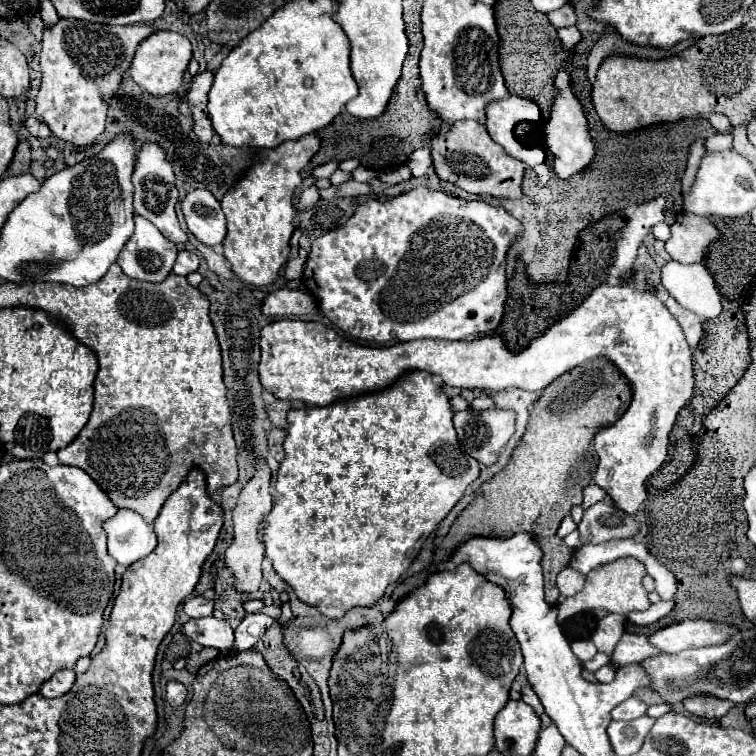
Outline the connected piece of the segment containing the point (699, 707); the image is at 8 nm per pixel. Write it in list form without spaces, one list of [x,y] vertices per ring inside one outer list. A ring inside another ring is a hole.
[[[694,694],[690,698],[684,698],[684,708],[700,718],[722,718],[734,704],[724,698],[716,698],[710,694]]]

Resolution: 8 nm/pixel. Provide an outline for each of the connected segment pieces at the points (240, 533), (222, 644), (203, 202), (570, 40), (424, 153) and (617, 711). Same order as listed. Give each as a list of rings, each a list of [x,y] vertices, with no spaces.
[[[264,458],[256,460],[256,472],[254,476],[248,480],[248,484],[242,488],[238,504],[232,512],[234,516],[234,540],[226,550],[226,564],[232,568],[232,574],[236,578],[236,588],[240,592],[256,592],[262,580],[262,560],[264,560],[264,546],[258,540],[258,524],[262,522],[262,518],[270,512],[272,508],[272,498],[270,498],[270,466]]]
[[[214,616],[210,618],[198,618],[198,620],[188,620],[184,624],[184,634],[190,636],[194,642],[206,648],[216,648],[216,650],[226,650],[234,644],[234,630],[226,620],[218,620]]]
[[[196,188],[186,194],[182,200],[182,212],[188,230],[208,246],[222,244],[226,236],[226,218],[220,208],[220,202],[212,196],[212,192],[204,188]]]
[[[570,26],[570,28],[560,28],[558,30],[558,38],[562,42],[562,46],[566,48],[568,54],[574,52],[574,46],[580,42],[580,32],[576,26]]]
[[[424,148],[424,150],[416,150],[412,152],[410,160],[408,160],[408,166],[412,170],[414,176],[424,176],[426,170],[432,166],[432,156],[430,156],[430,148]]]
[[[628,698],[614,708],[614,720],[636,720],[646,712],[646,704],[638,698]]]

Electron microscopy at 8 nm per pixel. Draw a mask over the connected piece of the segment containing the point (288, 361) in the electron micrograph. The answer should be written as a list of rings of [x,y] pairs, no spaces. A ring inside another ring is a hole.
[[[602,284],[598,286],[576,310],[572,310],[566,318],[556,322],[542,334],[532,340],[532,344],[514,354],[510,352],[500,336],[484,336],[472,342],[448,342],[448,340],[412,340],[394,346],[360,346],[350,340],[338,336],[332,328],[320,322],[302,322],[302,320],[274,320],[262,328],[260,334],[260,382],[280,400],[302,400],[316,406],[328,406],[336,400],[372,394],[378,390],[390,388],[400,376],[412,370],[424,370],[430,374],[442,376],[444,384],[470,388],[470,390],[504,390],[504,388],[522,388],[522,390],[542,390],[560,374],[580,366],[590,358],[604,356],[610,360],[620,374],[630,382],[632,402],[628,410],[608,428],[600,430],[594,438],[594,448],[598,452],[600,464],[594,476],[594,482],[608,492],[614,504],[626,514],[634,514],[638,506],[646,500],[646,480],[652,476],[668,454],[668,434],[676,422],[678,412],[690,402],[694,394],[694,376],[692,376],[692,352],[684,338],[684,332],[678,320],[668,312],[664,302],[656,296],[656,288],[650,284],[644,290],[638,290],[630,284]]]

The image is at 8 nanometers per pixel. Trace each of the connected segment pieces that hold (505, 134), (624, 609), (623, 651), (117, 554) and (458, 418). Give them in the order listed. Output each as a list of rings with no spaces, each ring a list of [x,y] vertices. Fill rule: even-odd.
[[[508,94],[506,98],[492,102],[486,108],[486,128],[490,132],[490,138],[496,144],[500,144],[506,150],[506,154],[518,158],[520,162],[532,168],[532,166],[544,164],[546,154],[542,148],[522,144],[514,136],[516,124],[526,120],[540,120],[540,110],[534,102],[524,100],[520,96]]]
[[[618,558],[614,562],[608,562],[604,566],[594,568],[592,572],[588,572],[586,576],[586,584],[584,588],[572,596],[566,598],[560,606],[558,606],[558,620],[564,622],[580,612],[594,610],[608,610],[608,612],[616,612],[616,614],[628,614],[632,610],[646,610],[650,606],[648,602],[648,592],[642,586],[642,578],[646,576],[646,568],[642,562],[638,562],[636,558]]]
[[[624,634],[620,638],[620,642],[616,644],[612,664],[616,668],[620,668],[624,664],[642,662],[642,660],[658,656],[658,654],[660,654],[660,650],[652,648],[652,644],[648,644],[648,636],[644,636],[644,634]]]
[[[118,508],[116,516],[104,522],[108,534],[108,554],[120,564],[130,566],[156,548],[156,534],[138,512]]]
[[[498,408],[484,412],[456,412],[454,428],[462,448],[488,466],[488,460],[498,460],[500,448],[514,434],[514,412]]]

